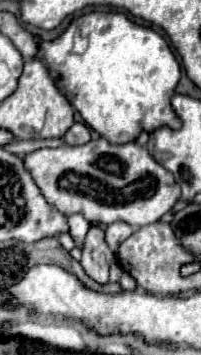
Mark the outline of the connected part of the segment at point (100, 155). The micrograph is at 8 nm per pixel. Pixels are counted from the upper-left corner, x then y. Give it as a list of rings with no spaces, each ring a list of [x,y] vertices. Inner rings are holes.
[[[99,138],[83,146],[41,148],[23,154],[21,160],[47,204],[57,208],[65,218],[83,214],[89,222],[127,222],[137,230],[155,224],[179,200],[173,176],[137,142],[113,146],[105,142],[105,138]]]

